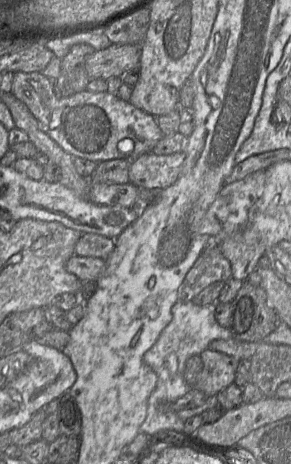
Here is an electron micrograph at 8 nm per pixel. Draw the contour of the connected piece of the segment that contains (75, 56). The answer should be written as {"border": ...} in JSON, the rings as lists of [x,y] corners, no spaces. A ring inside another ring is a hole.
{"border":[[[76,44],[61,59],[61,72],[55,81],[55,92],[59,97],[69,97],[87,90],[89,77],[85,64],[95,51],[88,44]]]}

